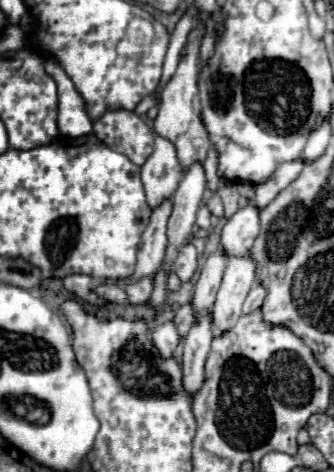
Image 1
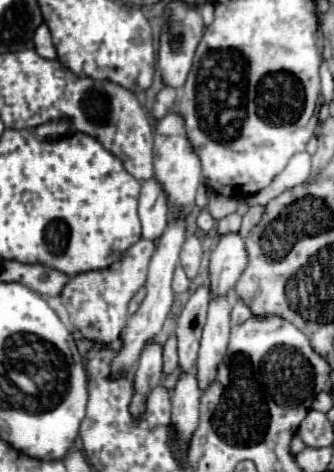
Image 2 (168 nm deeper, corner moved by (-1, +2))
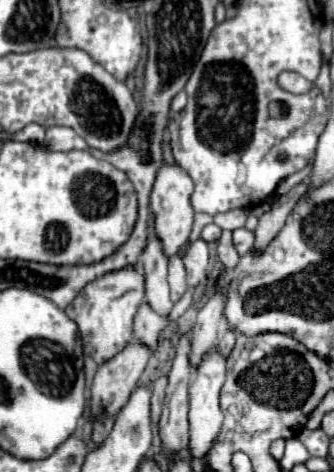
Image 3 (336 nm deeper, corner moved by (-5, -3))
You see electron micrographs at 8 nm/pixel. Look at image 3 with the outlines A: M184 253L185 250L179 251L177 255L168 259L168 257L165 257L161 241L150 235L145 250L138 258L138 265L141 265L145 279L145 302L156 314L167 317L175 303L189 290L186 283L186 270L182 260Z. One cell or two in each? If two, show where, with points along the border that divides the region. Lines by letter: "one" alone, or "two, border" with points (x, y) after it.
A: two, border (168, 259), (167, 285), (169, 297), (174, 303)

